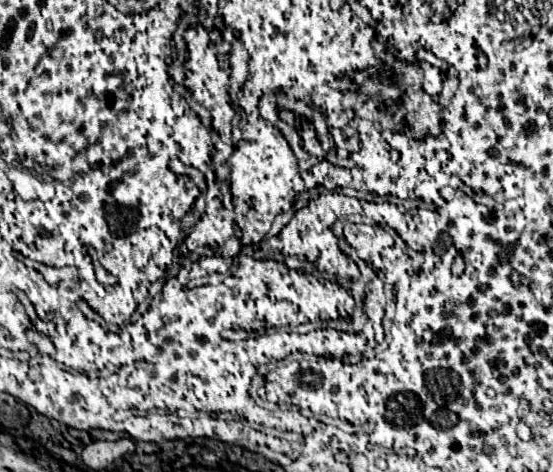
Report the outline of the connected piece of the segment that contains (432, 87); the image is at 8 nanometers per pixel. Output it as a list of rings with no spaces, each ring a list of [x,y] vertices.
[[[423,63],[424,92],[430,94],[435,101],[441,99],[440,92],[443,87],[443,75],[439,69],[429,63]]]

